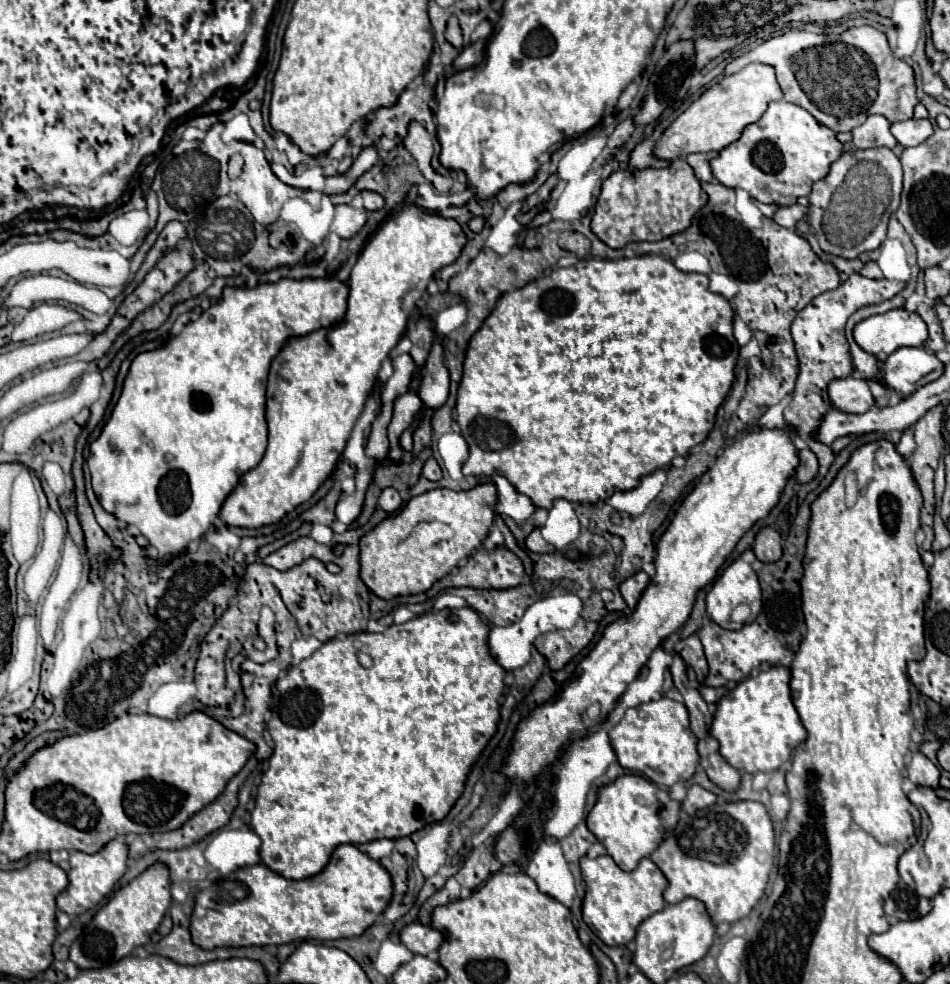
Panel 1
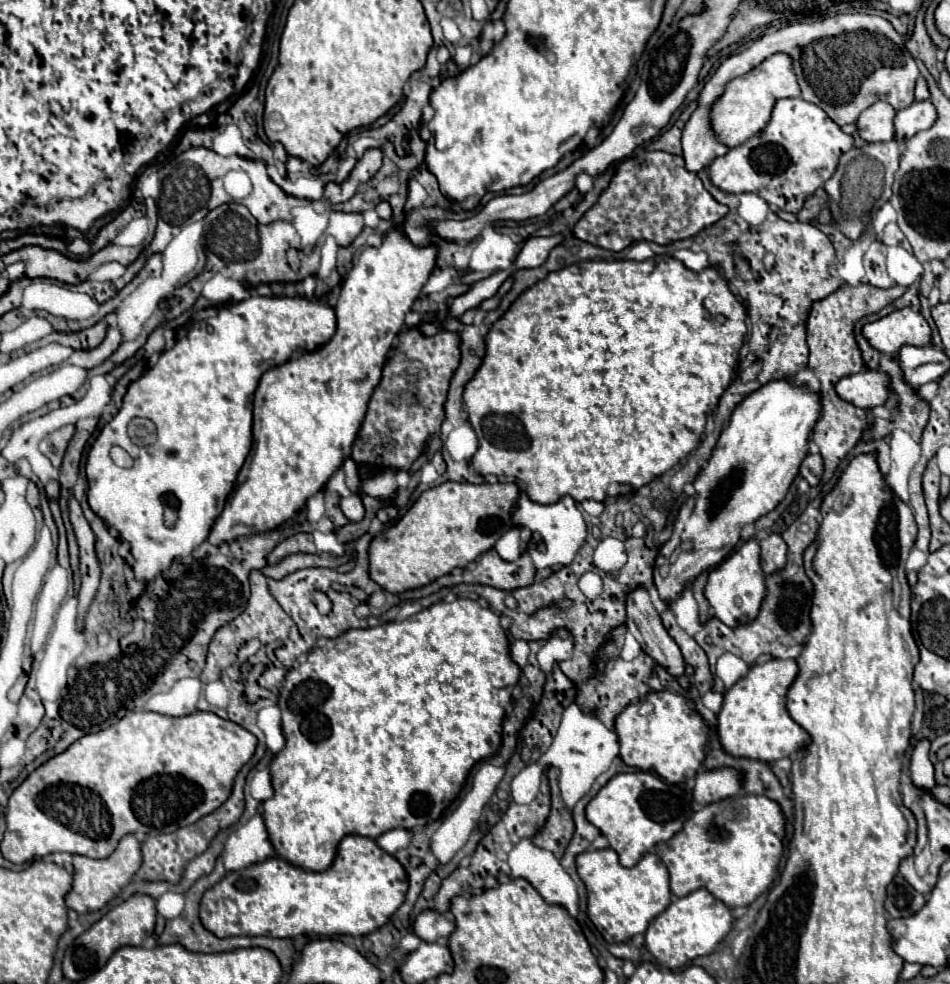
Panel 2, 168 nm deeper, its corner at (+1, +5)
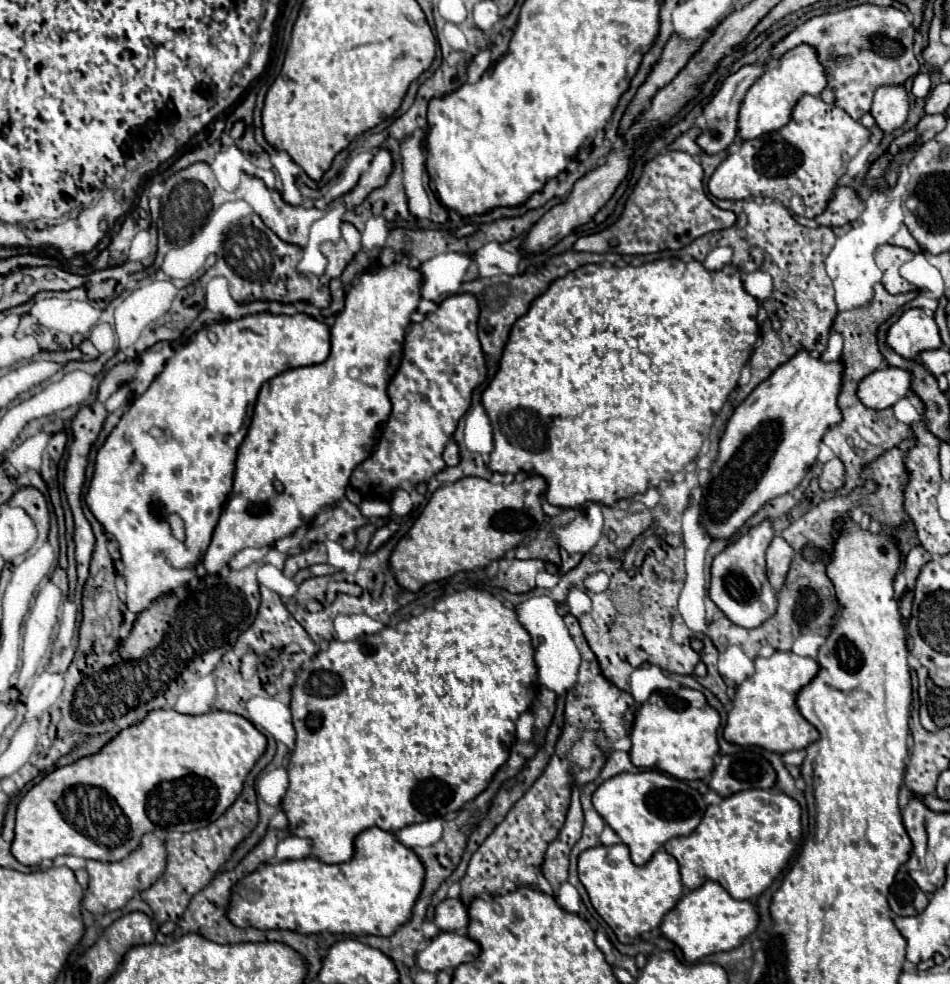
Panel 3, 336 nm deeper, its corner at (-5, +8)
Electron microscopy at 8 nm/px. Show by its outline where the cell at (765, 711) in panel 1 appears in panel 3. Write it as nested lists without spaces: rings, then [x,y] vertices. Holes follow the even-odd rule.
[[[776,650],[768,658],[758,656],[754,660],[756,672],[746,678],[732,700],[734,708],[728,714],[724,738],[740,746],[760,746],[778,754],[790,750],[802,750],[818,740],[818,730],[800,714],[796,706],[798,692],[818,674],[820,666],[814,658],[804,658],[794,652]]]

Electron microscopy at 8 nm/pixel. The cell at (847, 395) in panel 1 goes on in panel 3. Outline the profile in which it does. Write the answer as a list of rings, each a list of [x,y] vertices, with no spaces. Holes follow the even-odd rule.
[[[882,368],[868,374],[858,386],[858,398],[864,406],[884,410],[894,406],[910,392],[910,372],[902,368]]]

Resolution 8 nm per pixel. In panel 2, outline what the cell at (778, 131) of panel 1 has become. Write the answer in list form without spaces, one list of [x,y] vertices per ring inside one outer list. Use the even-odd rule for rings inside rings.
[[[800,97],[794,99],[778,99],[778,103],[772,109],[772,117],[768,125],[754,137],[750,137],[746,143],[728,149],[724,157],[718,157],[710,163],[710,179],[712,183],[728,193],[756,193],[772,207],[778,207],[782,211],[798,213],[804,205],[804,199],[810,197],[818,187],[828,181],[838,165],[838,157],[854,147],[852,135],[846,135],[818,105],[808,103]]]

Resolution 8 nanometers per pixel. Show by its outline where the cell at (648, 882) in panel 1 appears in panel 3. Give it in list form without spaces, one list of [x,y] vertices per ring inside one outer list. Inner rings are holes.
[[[626,844],[596,846],[596,848],[584,850],[580,854],[580,858],[578,858],[578,878],[584,884],[594,910],[614,930],[614,934],[618,936],[618,940],[622,944],[632,944],[640,934],[658,928],[660,922],[662,922],[662,918],[666,916],[666,912],[676,906],[676,902],[680,900],[680,896],[684,892],[684,886],[682,886],[682,880],[680,880],[678,862],[676,862],[674,856],[670,856],[666,850],[658,850],[648,864],[636,866],[630,860],[630,856],[628,856],[628,846]]]

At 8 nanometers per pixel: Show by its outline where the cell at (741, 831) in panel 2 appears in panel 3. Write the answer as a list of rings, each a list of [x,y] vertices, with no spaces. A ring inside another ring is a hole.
[[[752,788],[752,790],[736,792],[724,798],[716,806],[708,806],[698,828],[690,836],[678,836],[678,838],[668,840],[668,844],[664,844],[664,850],[678,860],[682,882],[688,890],[696,890],[706,880],[714,880],[732,898],[750,900],[752,896],[762,894],[774,882],[774,878],[782,872],[782,868],[788,864],[792,852],[796,850],[800,842],[800,834],[802,834],[800,816],[802,816],[800,804],[788,794],[780,790]]]

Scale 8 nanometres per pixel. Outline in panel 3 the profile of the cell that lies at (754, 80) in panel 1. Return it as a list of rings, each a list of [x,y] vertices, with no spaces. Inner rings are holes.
[[[800,44],[792,50],[788,50],[786,54],[780,56],[778,66],[766,68],[766,72],[746,92],[742,106],[740,106],[740,116],[738,116],[740,136],[744,140],[750,140],[750,138],[758,138],[762,134],[780,130],[782,126],[786,126],[790,122],[796,102],[804,94],[820,96],[820,92],[826,88],[826,84],[828,84],[826,70],[816,56],[816,48],[812,48],[810,44]]]

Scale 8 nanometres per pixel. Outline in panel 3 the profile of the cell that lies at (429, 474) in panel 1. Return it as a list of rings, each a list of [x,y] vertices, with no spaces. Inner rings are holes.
[[[454,440],[448,442],[448,446],[444,450],[444,460],[446,460],[448,466],[456,466],[460,462],[460,448],[458,448],[458,444]]]

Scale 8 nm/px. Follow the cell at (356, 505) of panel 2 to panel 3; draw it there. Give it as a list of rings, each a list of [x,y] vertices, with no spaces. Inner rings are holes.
[[[364,500],[360,504],[360,512],[366,518],[388,518],[392,514],[390,504],[384,502],[384,500]]]

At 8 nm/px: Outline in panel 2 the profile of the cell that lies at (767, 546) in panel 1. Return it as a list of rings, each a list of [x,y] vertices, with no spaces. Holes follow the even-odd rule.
[[[770,533],[760,541],[760,565],[764,573],[774,573],[786,565],[786,543],[778,533]]]

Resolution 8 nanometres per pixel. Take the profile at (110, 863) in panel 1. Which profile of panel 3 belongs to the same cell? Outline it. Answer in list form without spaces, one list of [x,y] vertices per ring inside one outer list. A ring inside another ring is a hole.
[[[144,834],[142,844],[138,850],[128,854],[120,862],[98,862],[98,860],[88,860],[88,874],[90,874],[90,884],[84,894],[82,906],[92,912],[92,914],[106,914],[112,910],[120,910],[126,906],[126,902],[142,892],[144,888],[150,888],[158,878],[160,872],[164,872],[166,864],[166,852],[164,852],[164,840],[160,840],[154,834]]]

